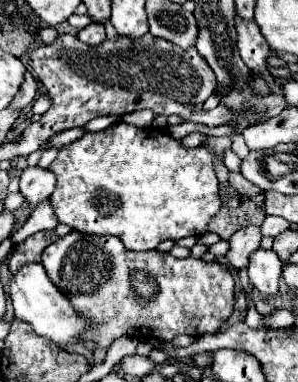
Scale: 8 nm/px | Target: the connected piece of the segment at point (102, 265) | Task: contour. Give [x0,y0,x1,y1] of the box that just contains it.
[42,231,234,363]

